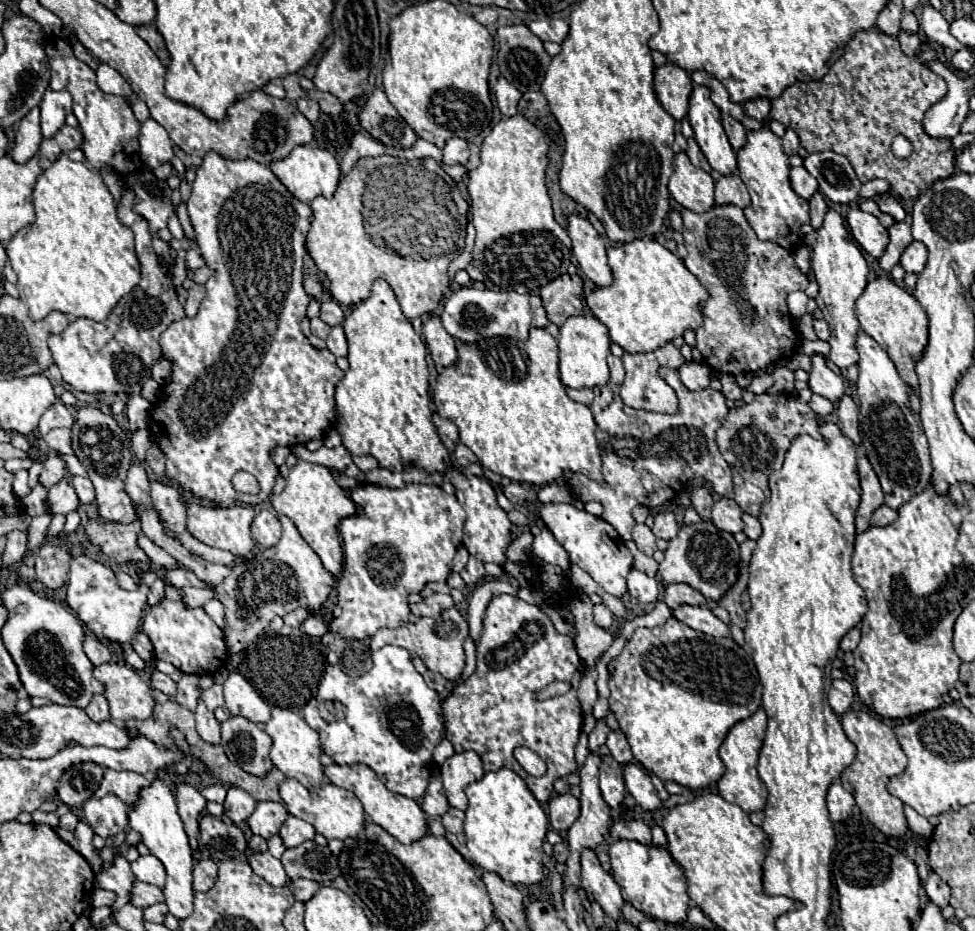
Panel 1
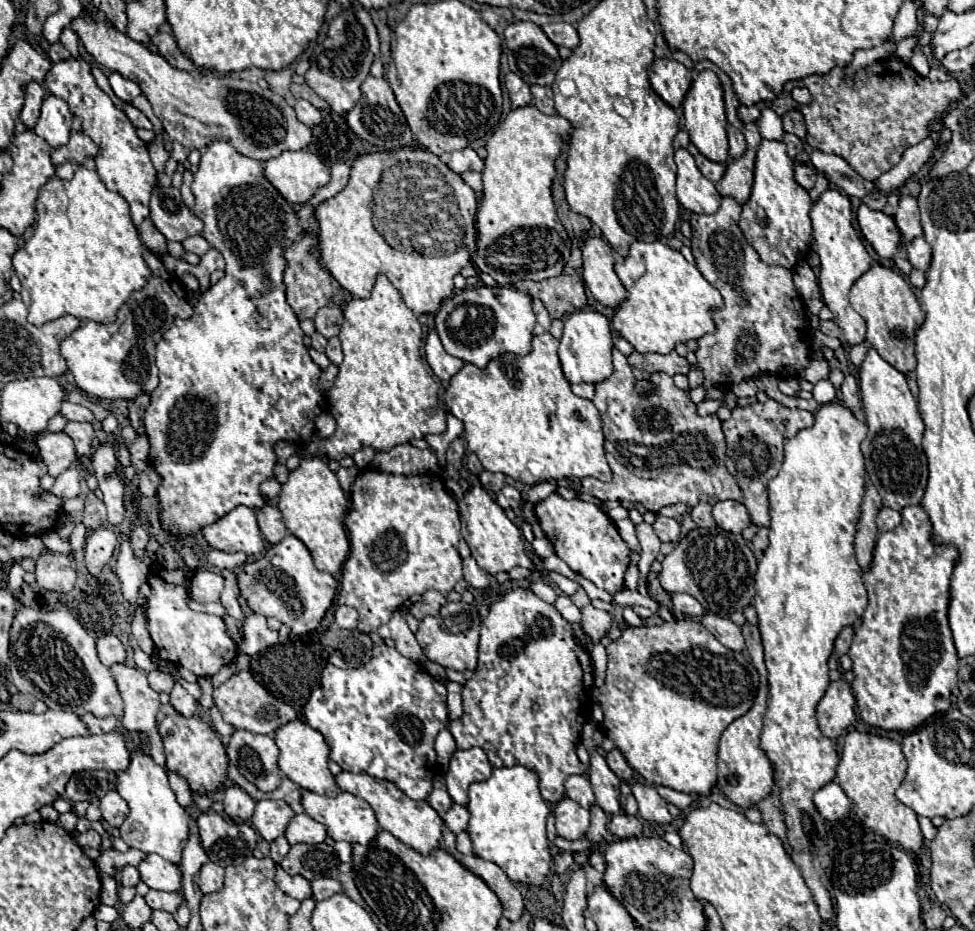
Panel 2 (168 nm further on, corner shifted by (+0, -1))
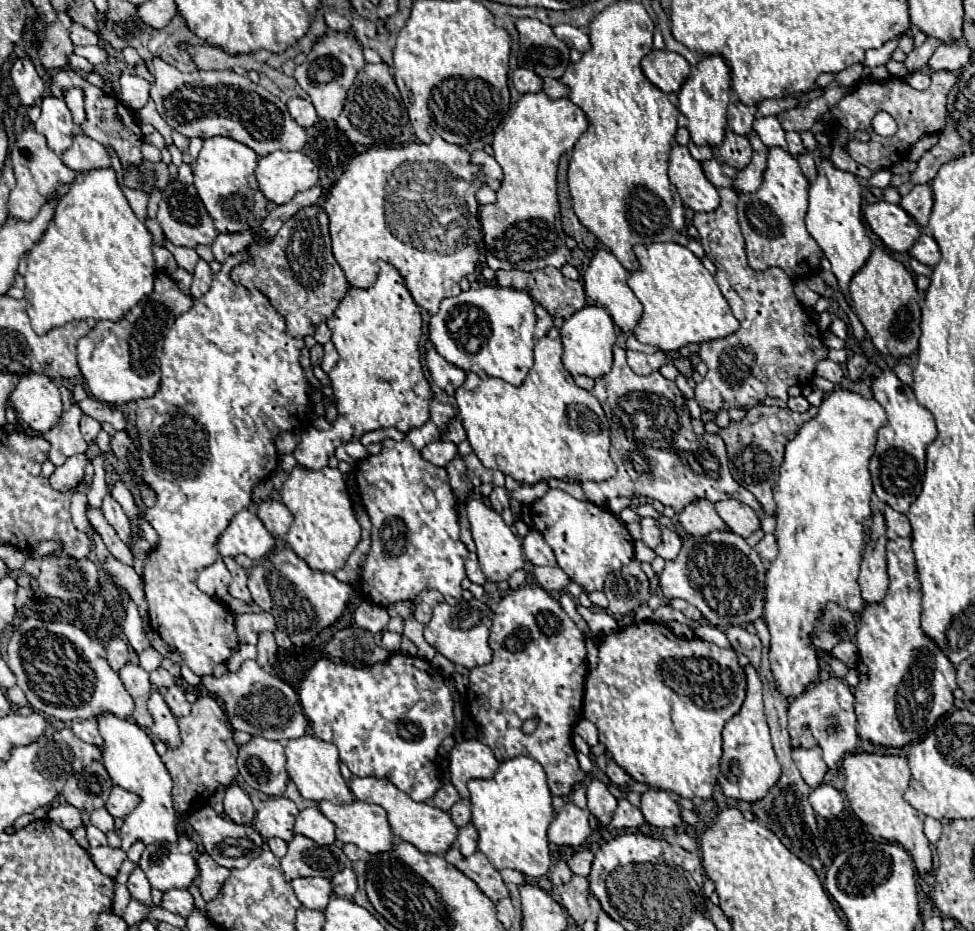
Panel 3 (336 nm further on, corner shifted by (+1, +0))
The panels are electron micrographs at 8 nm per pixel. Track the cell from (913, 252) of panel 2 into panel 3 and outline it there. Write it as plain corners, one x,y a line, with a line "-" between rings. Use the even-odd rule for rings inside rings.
922,233
920,235
920,239
912,245
910,255
914,259
918,259
920,263
928,265
928,267
934,267
940,261
940,249
938,249
934,237
930,237
928,233

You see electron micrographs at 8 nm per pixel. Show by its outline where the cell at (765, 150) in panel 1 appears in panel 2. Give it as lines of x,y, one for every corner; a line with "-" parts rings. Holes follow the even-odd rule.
763,140
757,150
755,160
755,182
751,190
751,198
743,204
739,228
753,250
765,264
795,268
805,260
813,236
811,236
811,220
809,210
813,206
805,188
801,188
793,176
793,160
787,154
783,142

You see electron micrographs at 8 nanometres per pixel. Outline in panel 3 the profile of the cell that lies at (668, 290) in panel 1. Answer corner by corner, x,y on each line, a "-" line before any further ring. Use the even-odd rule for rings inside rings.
678,243
634,245
640,269
628,275
628,287
640,299
644,311
632,335
640,343
654,345
662,351
678,351
690,343
722,339
738,329
724,295
714,277
706,271
700,259

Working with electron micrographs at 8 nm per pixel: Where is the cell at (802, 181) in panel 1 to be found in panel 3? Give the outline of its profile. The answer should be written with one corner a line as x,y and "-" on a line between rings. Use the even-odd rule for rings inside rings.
804,153
804,155
798,155
796,159
798,159
798,163
800,163
800,169
802,169
804,177
812,183
812,181
816,179
816,165
814,165
812,155
810,155
810,153

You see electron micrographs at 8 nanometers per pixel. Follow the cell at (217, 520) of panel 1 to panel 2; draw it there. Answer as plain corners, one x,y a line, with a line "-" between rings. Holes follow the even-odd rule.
237,506
215,524
205,526
203,538
211,548
223,552
243,552
247,556
257,556
265,550
265,540
257,526
255,510
247,506

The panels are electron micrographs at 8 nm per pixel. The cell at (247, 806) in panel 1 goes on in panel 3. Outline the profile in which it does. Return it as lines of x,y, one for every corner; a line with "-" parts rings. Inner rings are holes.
230,785
226,789
226,795
224,795
224,813
234,823
250,825
256,811
254,811
254,805
252,805
250,797
238,785

